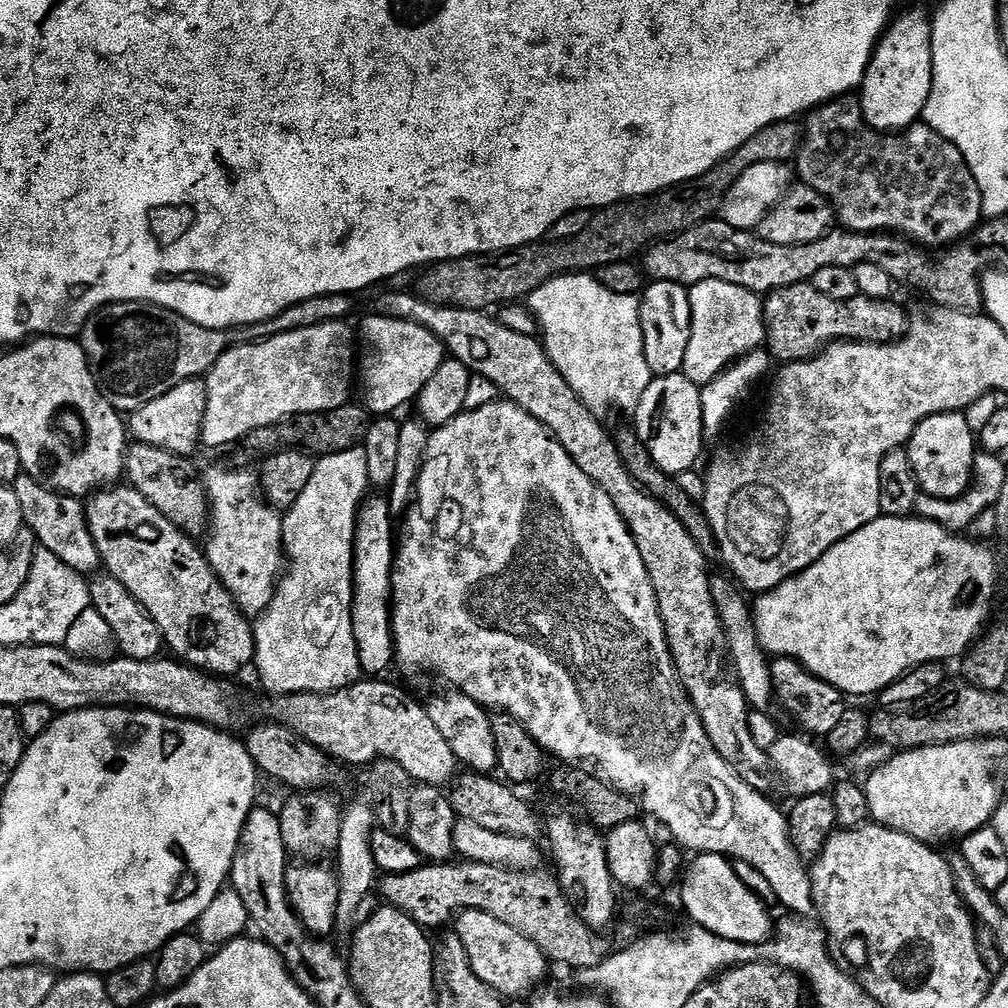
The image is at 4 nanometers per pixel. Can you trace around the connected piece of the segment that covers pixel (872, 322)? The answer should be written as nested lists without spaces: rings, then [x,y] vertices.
[[[811,282],[779,288],[763,297],[767,351],[784,364],[793,364],[810,360],[837,342],[891,344],[901,340],[910,327],[910,316],[894,301],[892,298],[873,300],[863,295],[849,300],[826,298]]]

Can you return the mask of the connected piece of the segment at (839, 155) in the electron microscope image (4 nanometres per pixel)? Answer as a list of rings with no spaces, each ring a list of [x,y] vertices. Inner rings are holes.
[[[859,99],[829,100],[807,113],[804,143],[794,161],[799,179],[832,203],[841,229],[850,232],[886,232],[903,236],[928,250],[944,250],[976,231],[982,223],[982,194],[966,158],[942,134],[917,122],[899,134],[875,132],[867,127]]]

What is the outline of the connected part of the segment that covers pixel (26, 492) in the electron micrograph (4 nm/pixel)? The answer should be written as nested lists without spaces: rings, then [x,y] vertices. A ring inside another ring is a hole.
[[[21,474],[14,487],[18,494],[18,506],[22,506],[24,527],[36,536],[39,547],[50,550],[54,558],[66,562],[66,566],[70,566],[75,572],[96,574],[101,571],[98,546],[94,546],[94,538],[88,529],[88,519],[84,516],[85,505],[77,497],[43,488],[27,474]]]

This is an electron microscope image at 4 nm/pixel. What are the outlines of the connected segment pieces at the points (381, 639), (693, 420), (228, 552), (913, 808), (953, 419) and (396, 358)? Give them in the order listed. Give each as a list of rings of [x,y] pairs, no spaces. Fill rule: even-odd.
[[[383,495],[365,499],[356,518],[356,549],[352,555],[352,625],[358,646],[358,662],[361,673],[368,678],[380,678],[394,664],[396,645],[392,635],[392,566],[394,563],[394,532],[390,505]]]
[[[682,374],[657,376],[642,394],[634,409],[636,425],[634,431],[637,441],[650,450],[650,458],[658,462],[662,471],[677,477],[682,472],[691,472],[697,467],[696,459],[704,448],[706,433],[702,414],[701,385],[690,382]]]
[[[212,468],[208,472],[208,476],[206,475],[206,487],[208,489],[208,503],[210,505],[210,531],[206,536],[206,541],[208,540],[208,548],[206,547],[208,564],[216,571],[216,577],[224,583],[224,589],[231,594],[232,601],[239,606],[241,612],[249,618],[255,618],[261,612],[265,612],[270,606],[270,602],[276,593],[276,585],[280,583],[280,577],[286,568],[286,557],[284,555],[284,521],[281,513],[258,495],[258,476],[253,469],[251,472],[248,468],[240,468],[235,472],[232,468]]]
[[[981,738],[929,748],[909,748],[889,755],[885,764],[867,773],[865,780],[868,781],[862,784],[871,819],[883,828],[905,832],[925,842],[932,842],[932,839],[948,840],[951,836],[963,838],[985,827],[996,813],[996,807],[1002,803],[1002,796],[995,782],[988,777],[988,771],[992,768],[992,760],[1003,758],[1004,744],[1005,741],[1000,738]]]
[[[943,412],[931,416],[923,420],[909,438],[906,451],[923,495],[953,500],[961,496],[972,483],[978,440],[966,417],[964,412]]]
[[[379,314],[366,317],[360,328],[358,324],[358,388],[364,391],[363,407],[372,414],[396,414],[403,404],[415,401],[445,359],[444,343],[426,326]]]

